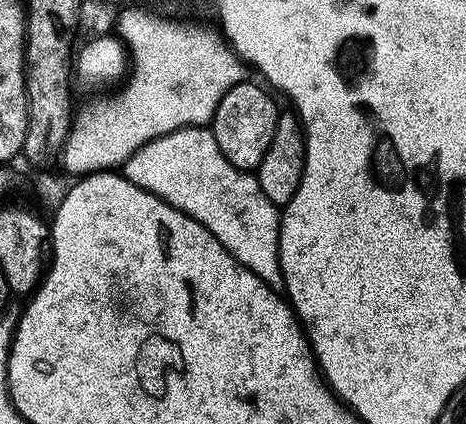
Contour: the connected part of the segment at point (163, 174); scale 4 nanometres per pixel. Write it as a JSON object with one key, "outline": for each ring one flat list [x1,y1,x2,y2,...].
{"outline":[[190,126,145,144,121,167,123,177,137,188,148,190,181,213,197,220,269,288,286,291,281,268,281,210,261,190,254,173,233,168,215,139,214,129]]}

